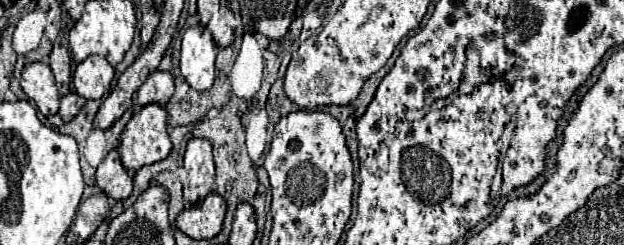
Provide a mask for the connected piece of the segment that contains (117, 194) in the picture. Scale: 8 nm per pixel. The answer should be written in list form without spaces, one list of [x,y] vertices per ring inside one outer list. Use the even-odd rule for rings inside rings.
[[[117,149],[109,151],[103,163],[97,167],[97,187],[115,201],[127,199],[133,189],[133,179],[129,177],[127,169],[121,165],[121,157]]]

